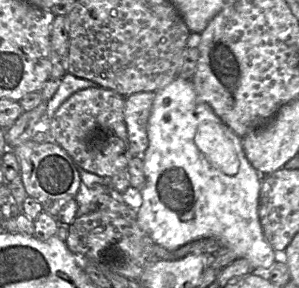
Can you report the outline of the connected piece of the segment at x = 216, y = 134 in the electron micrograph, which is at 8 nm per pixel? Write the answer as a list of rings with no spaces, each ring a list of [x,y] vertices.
[[[176,77],[155,92],[147,126],[148,147],[143,153],[145,183],[130,200],[137,211],[139,227],[155,244],[169,251],[199,238],[210,237],[233,251],[237,258],[245,258],[253,271],[266,272],[278,259],[277,252],[264,237],[258,215],[261,175],[251,165],[242,148],[242,140],[201,102],[191,80]]]

